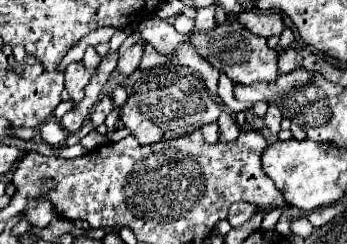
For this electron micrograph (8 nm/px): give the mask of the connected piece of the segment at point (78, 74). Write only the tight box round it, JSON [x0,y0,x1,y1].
[64,63,94,103]

